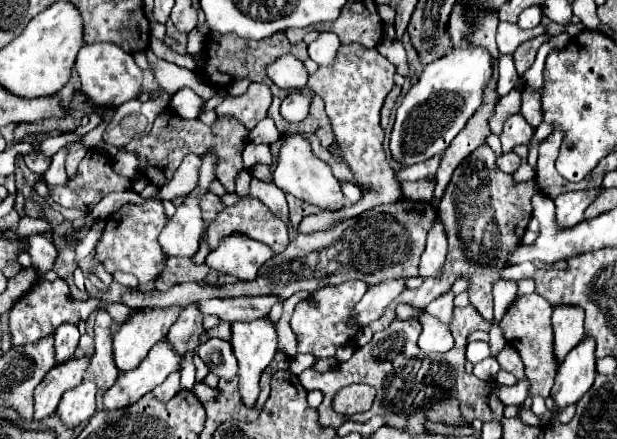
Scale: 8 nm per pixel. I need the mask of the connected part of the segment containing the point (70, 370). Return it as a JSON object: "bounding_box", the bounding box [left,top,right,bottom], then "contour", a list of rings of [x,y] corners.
{"bounding_box":[34,356,90,420],"contour":[[[86,356],[70,358],[70,360],[66,360],[66,364],[54,366],[44,376],[42,384],[38,384],[38,388],[34,392],[34,400],[36,400],[34,418],[40,420],[48,414],[52,414],[58,408],[58,400],[62,400],[62,394],[82,382],[88,366],[90,366],[90,360],[86,360]]]}

